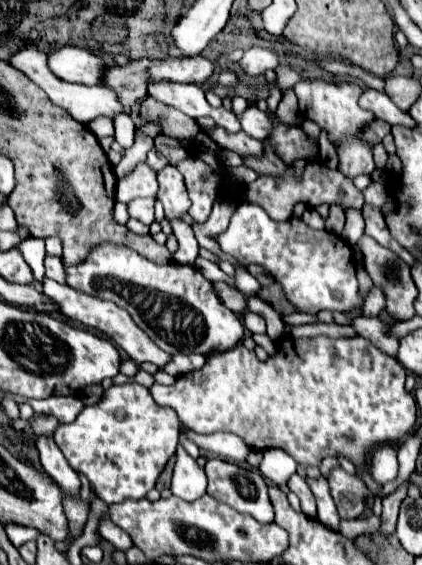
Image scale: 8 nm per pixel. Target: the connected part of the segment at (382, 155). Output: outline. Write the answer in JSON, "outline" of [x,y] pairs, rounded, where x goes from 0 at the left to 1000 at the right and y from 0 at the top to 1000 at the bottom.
{"outline":[[[891,253],[884,260],[884,278],[893,297],[910,299],[922,280],[922,273],[905,253]]]}

